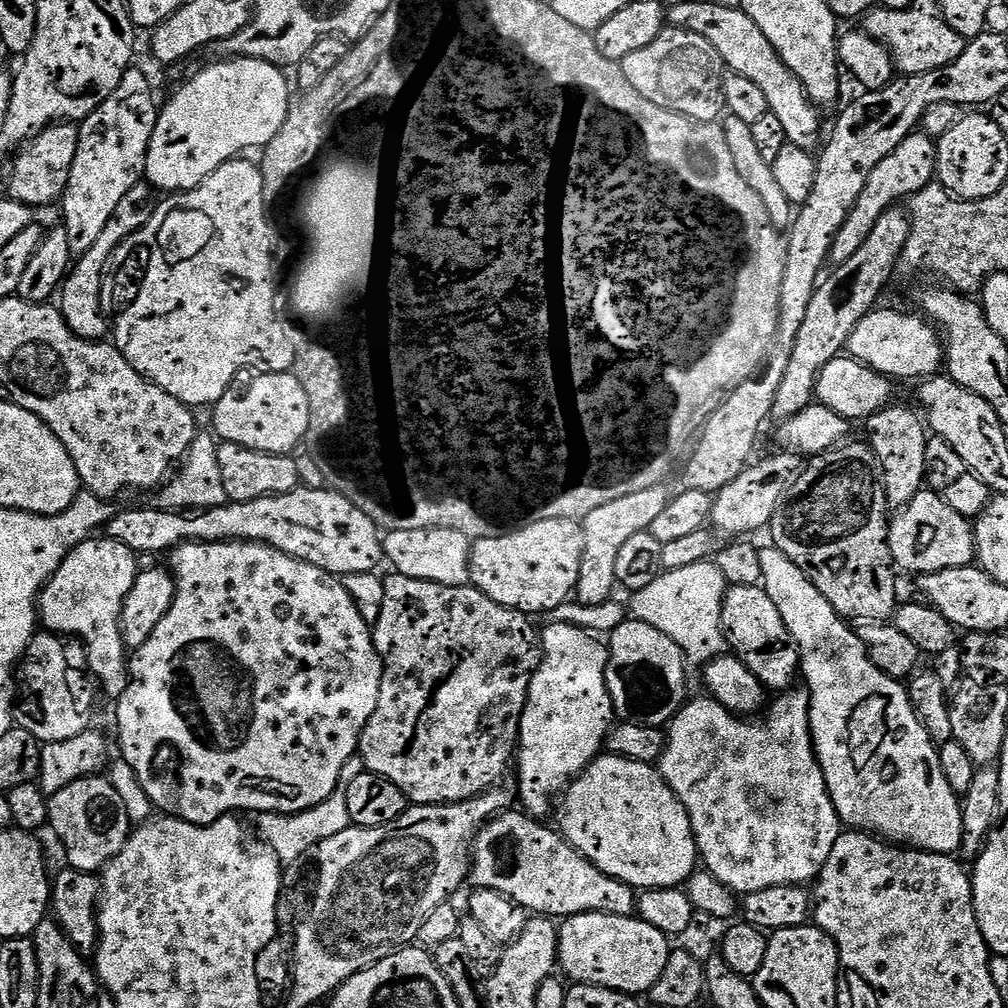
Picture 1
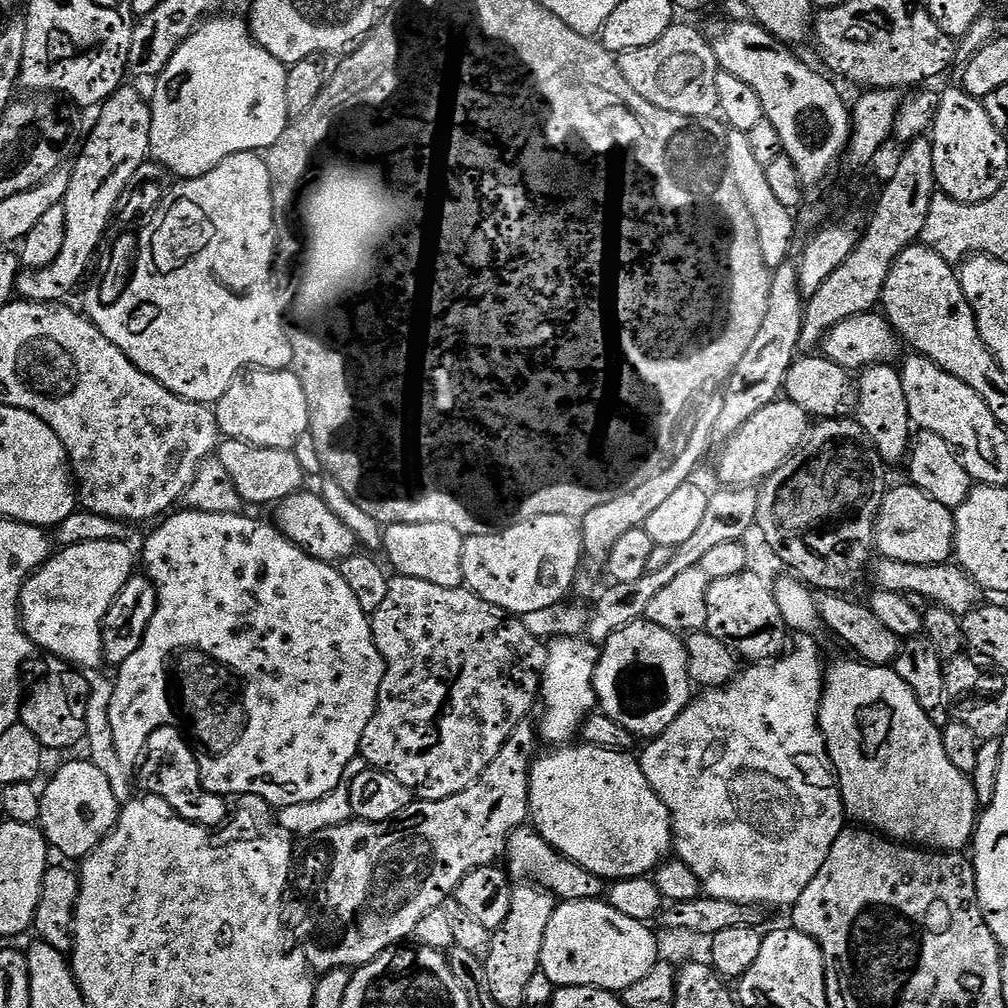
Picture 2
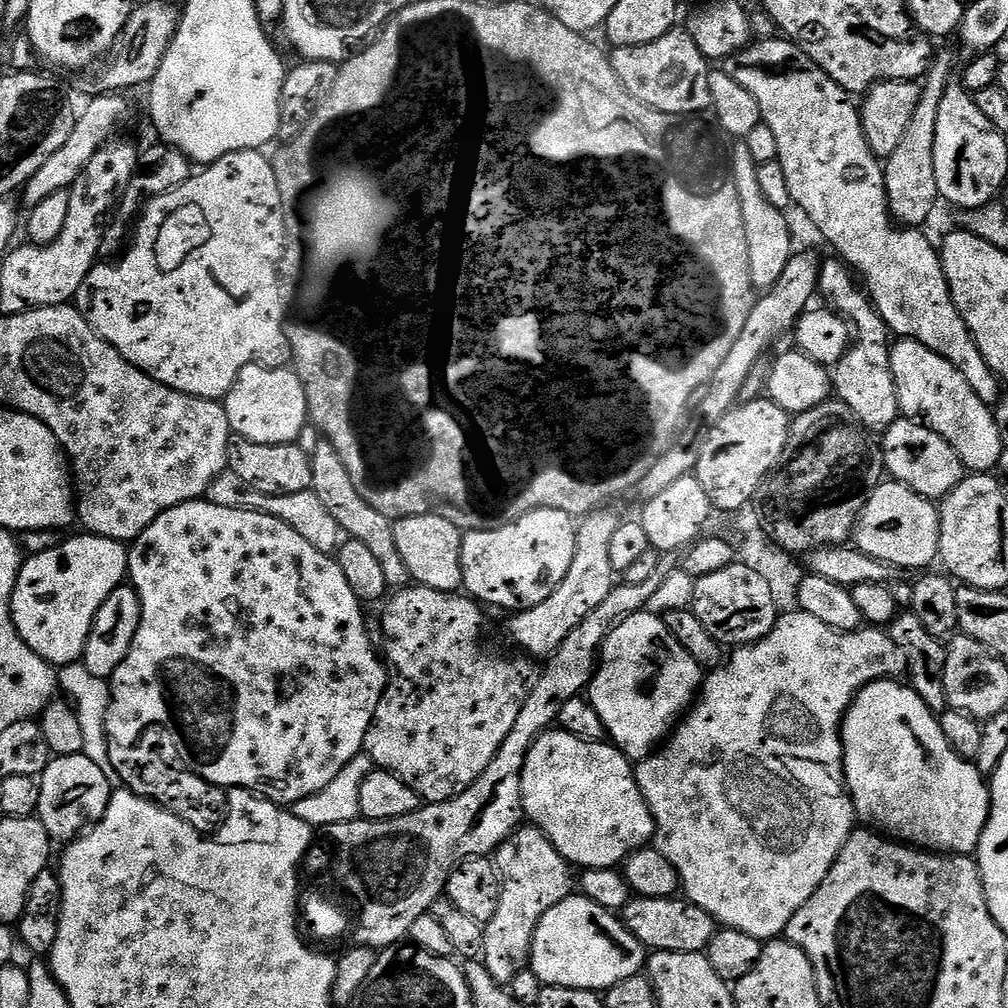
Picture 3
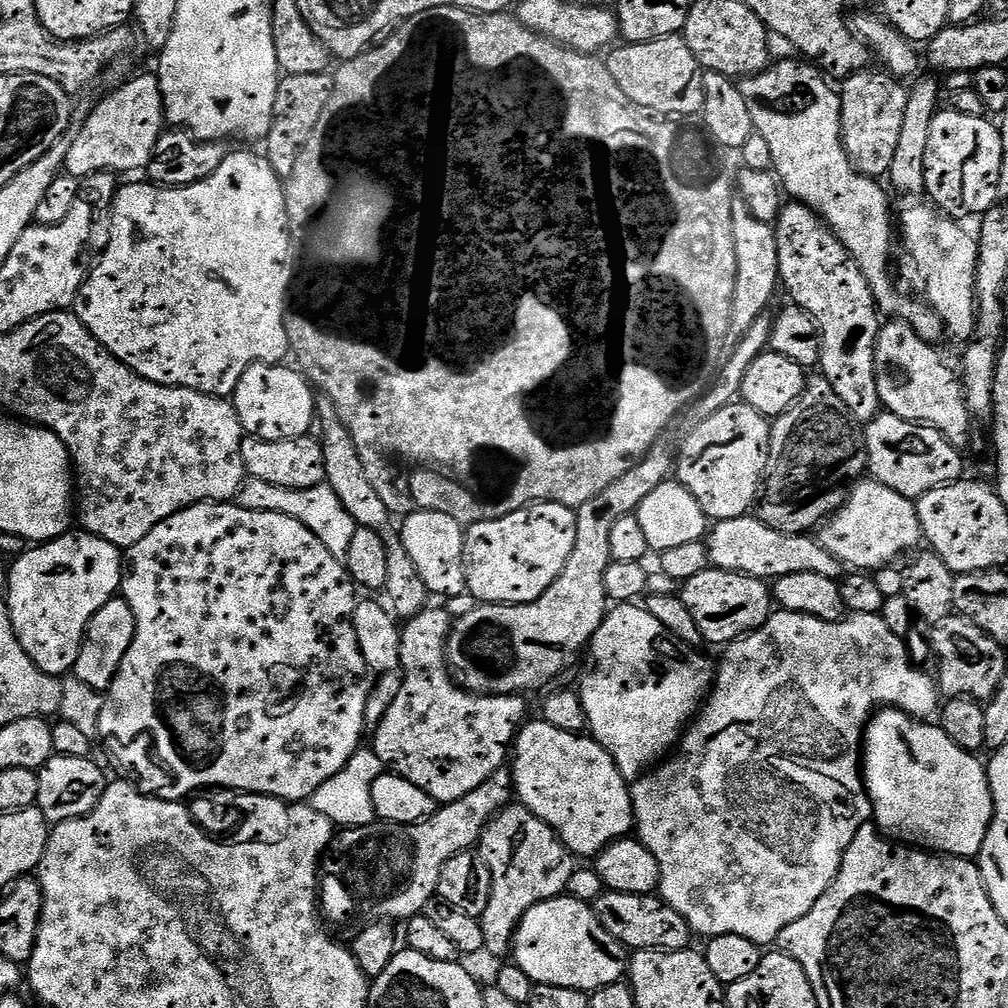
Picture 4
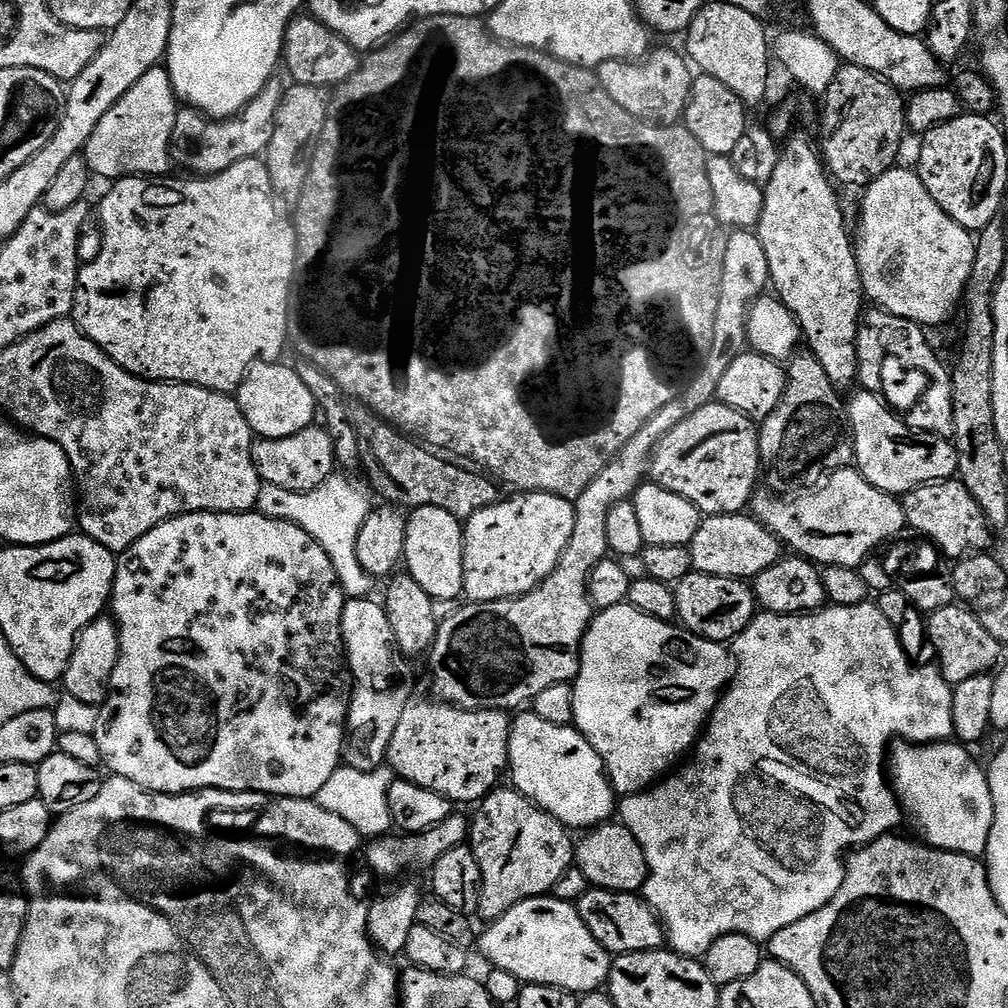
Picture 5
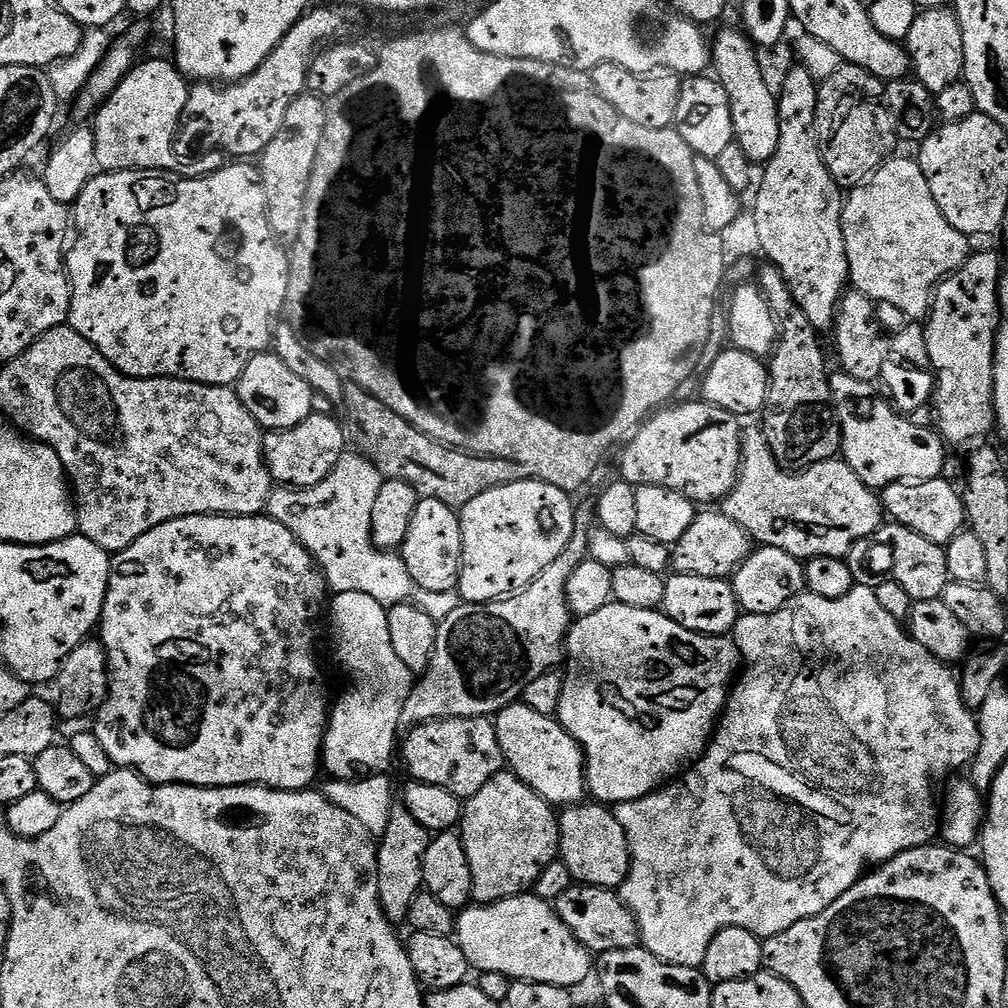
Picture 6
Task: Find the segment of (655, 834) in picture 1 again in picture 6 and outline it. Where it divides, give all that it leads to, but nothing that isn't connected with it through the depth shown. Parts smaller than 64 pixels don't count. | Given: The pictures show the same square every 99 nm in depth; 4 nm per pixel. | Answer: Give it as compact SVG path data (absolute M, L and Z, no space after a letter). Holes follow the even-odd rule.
M517 702L497 712L494 723L505 765L522 782L526 782L530 790L553 806L576 806L585 799L584 749L560 725L559 719L538 714L538 710L530 710L530 706Z

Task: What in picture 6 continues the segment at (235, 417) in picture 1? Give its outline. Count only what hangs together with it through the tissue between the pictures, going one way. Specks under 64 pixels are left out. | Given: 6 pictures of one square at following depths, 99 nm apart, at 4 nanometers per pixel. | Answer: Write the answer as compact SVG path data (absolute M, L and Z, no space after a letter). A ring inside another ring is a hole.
M257 354L249 360L246 370L240 375L234 390L240 395L242 406L250 410L250 414L265 430L293 428L298 426L307 416L313 415L313 390L309 384L302 382L286 362L282 362L274 354Z

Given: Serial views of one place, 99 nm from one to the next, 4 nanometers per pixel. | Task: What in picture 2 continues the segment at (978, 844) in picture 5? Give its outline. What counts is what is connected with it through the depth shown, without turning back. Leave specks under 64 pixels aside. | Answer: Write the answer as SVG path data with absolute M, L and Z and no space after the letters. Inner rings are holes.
M859 659L840 660L837 664L829 663L824 678L824 697L820 703L820 729L824 735L824 741L828 747L828 753L832 759L832 771L835 772L840 786L840 797L844 800L844 810L849 817L857 820L857 825L871 830L893 842L899 842L934 852L955 852L963 853L971 845L972 837L976 831L978 819L978 805L976 802L976 791L972 785L971 775L958 770L951 764L950 758L946 758L946 746L942 746L942 731L926 718L926 710L918 706L918 698L898 678L898 674L888 666L878 664L865 664Z

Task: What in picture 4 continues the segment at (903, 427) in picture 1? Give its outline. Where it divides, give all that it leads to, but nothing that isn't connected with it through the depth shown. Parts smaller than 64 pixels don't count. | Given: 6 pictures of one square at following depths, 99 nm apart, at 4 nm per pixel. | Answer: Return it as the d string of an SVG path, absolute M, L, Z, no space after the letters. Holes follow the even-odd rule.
M788 202L774 225L778 244L780 284L795 307L806 310L816 323L820 341L819 371L842 398L857 425L866 426L879 416L882 405L876 381L876 343L882 316L858 262L838 242L820 215L804 204Z

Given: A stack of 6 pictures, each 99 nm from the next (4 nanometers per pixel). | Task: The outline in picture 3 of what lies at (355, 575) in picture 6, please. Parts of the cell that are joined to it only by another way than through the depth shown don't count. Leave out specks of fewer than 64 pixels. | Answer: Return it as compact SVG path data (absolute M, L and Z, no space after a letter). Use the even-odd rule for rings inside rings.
M226 470L222 474L218 474L218 478L214 478L214 482L208 488L206 498L214 506L270 514L274 518L286 522L294 530L298 530L298 534L302 534L302 538L306 538L306 542L310 542L310 546L329 554L335 553L342 543L342 530L338 526L338 522L334 522L334 518L330 518L330 510L326 510L326 506L322 506L322 498L318 498L318 494L311 490L298 494L278 494L277 496L262 494L258 490L246 486L246 482L242 482L242 478L238 478L238 474Z

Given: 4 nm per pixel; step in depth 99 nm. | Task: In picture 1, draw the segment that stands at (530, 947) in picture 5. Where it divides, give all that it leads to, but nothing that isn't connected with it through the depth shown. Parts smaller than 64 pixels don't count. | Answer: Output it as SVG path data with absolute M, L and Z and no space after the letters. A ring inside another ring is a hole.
M583 912L567 917L559 925L556 941L558 968L569 981L577 984L597 984L619 992L646 994L666 966L670 951L668 943L670 940L665 932L635 915Z

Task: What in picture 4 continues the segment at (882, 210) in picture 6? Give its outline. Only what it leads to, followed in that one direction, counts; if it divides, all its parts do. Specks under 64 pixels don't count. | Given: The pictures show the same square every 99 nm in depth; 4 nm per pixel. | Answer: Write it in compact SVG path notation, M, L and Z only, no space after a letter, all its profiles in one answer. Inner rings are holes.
M908 202L901 212L898 212L898 240L904 243L904 253L900 256L900 272L908 280L916 280L920 276L920 280L924 283L923 299L931 306L935 312L940 315L947 335L964 336L963 338L971 337L976 330L976 314L978 311L978 293L976 290L976 267L978 266L978 246L976 245L976 236L973 233L968 233L963 228L963 223L957 222L955 219L949 218L941 214L931 203L923 202L924 204L916 204L920 202Z

